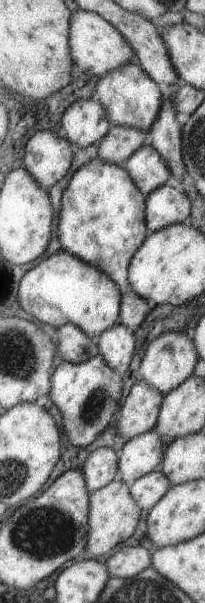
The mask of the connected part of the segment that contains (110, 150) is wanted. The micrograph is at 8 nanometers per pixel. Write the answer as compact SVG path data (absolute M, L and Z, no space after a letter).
M110 125L97 147L97 157L119 166L140 146L147 143L147 133L135 127Z

